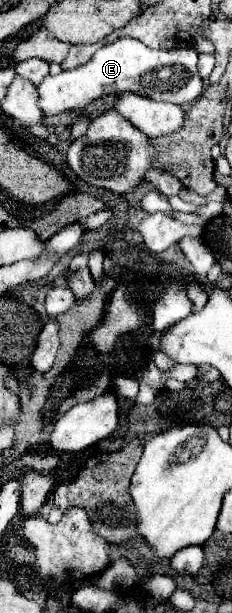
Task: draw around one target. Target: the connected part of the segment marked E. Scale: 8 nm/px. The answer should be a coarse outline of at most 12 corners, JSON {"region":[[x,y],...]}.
{"region":[[122,37],[38,85],[58,115],[134,91],[188,107],[204,91],[192,47]]}

